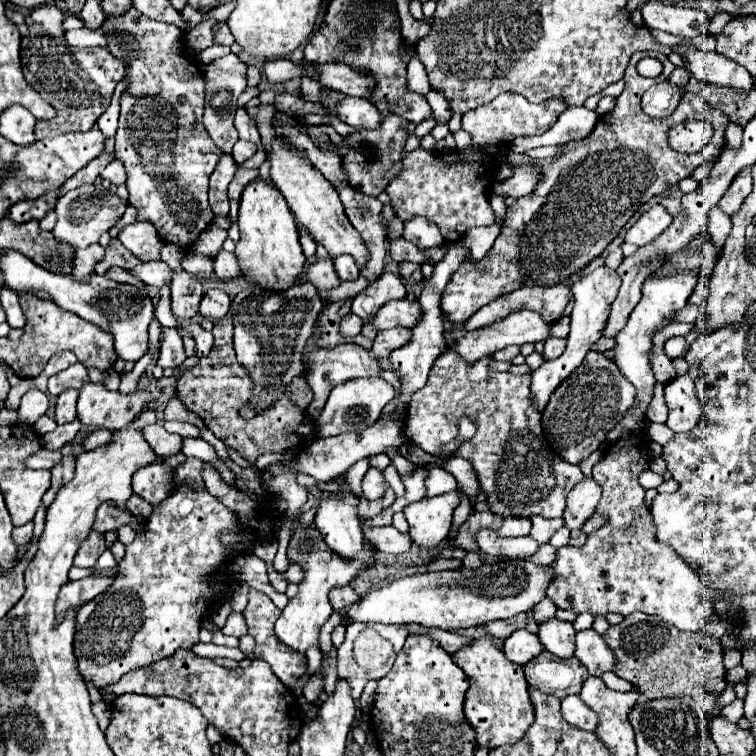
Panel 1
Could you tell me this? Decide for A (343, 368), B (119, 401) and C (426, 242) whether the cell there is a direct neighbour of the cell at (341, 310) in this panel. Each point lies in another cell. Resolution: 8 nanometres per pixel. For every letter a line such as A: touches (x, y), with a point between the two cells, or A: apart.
A: touches (347, 342)
B: apart
C: apart

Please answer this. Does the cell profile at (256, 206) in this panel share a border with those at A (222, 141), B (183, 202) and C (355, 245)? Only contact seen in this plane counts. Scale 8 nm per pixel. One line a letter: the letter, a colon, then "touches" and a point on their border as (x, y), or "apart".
A: apart
B: apart
C: touches (285, 201)

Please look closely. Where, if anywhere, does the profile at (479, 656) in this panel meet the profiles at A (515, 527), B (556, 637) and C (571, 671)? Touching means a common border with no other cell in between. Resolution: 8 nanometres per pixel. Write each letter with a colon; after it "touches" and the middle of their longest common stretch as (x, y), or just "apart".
A: apart
B: apart
C: touches (525, 677)

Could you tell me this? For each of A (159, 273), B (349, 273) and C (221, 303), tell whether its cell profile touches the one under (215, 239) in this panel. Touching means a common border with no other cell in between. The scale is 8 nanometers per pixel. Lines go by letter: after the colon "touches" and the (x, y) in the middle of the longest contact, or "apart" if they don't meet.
A: apart
B: apart
C: apart

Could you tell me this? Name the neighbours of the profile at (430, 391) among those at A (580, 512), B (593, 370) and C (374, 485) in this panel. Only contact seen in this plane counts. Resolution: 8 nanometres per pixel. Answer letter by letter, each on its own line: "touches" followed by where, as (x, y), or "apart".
A: touches (568, 494)
B: touches (551, 447)
C: apart

